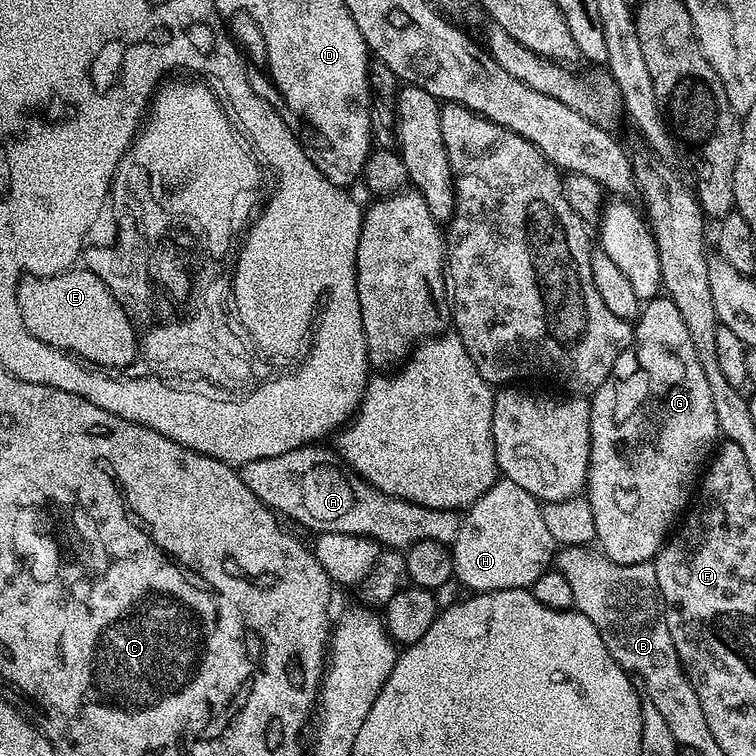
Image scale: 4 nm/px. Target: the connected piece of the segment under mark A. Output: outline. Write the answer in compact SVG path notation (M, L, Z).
M315 443L278 454L274 458L260 458L258 462L239 465L242 482L250 486L257 498L270 502L273 512L289 516L296 524L309 528L312 534L321 532L399 533L402 520L407 519L410 505L397 496L387 496L368 484L338 459L331 447L318 448Z

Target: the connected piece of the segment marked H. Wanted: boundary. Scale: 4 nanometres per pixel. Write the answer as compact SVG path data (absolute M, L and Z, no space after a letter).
M500 478L495 484L482 494L474 503L468 505L459 521L456 540L450 545L452 550L452 574L455 583L469 588L469 593L497 592L498 590L518 590L519 588L531 589L534 582L543 572L553 567L558 551L554 537L546 527L546 520L542 511L541 501L530 495L518 482Z

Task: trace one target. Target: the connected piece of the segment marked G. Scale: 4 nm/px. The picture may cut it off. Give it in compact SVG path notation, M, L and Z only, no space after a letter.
M657 298L643 305L634 324L632 347L618 354L618 362L614 362L614 370L606 378L606 382L602 382L602 386L598 386L598 390L592 393L588 409L590 410L590 466L588 467L586 498L590 502L590 510L594 510L595 543L603 555L619 564L647 564L655 561L656 553L664 547L673 531L671 530L672 523L676 519L679 521L685 515L684 507L691 500L693 503L702 469L709 457L713 455L714 445L718 440L714 402L710 399L710 386L706 383L706 374L702 374L702 365L698 362L694 342L690 342L690 330L686 330L686 322L682 322L682 314L678 314L678 306L674 306L672 300Z

